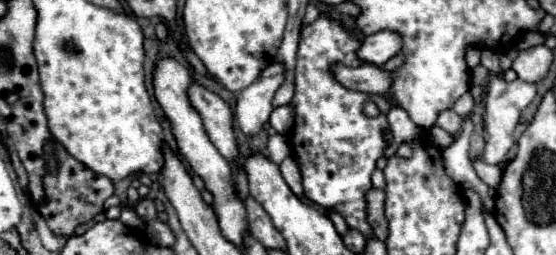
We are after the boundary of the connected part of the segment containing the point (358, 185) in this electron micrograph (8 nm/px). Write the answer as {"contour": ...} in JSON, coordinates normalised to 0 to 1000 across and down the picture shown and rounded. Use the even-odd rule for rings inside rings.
{"contour":[[[572,67],[561,98],[543,106],[532,247],[532,365],[525,388],[529,498],[522,514],[522,569],[543,671],[547,757],[558,788],[583,820],[604,820],[619,843],[626,890],[644,898],[655,929],[669,929],[669,898],[658,875],[655,765],[669,733],[665,686],[676,663],[676,631],[687,616],[694,561],[687,514],[698,498],[694,435],[701,396],[694,380],[673,380],[662,365],[619,349],[594,286],[594,247],[651,255],[640,224],[647,161],[622,114],[586,67]],[[673,396],[683,427],[680,459],[655,443],[655,404]]]}

